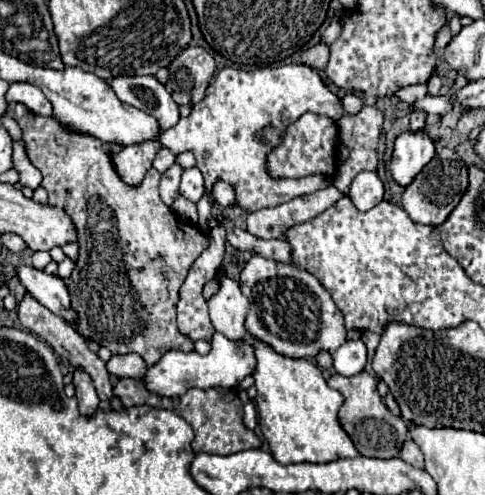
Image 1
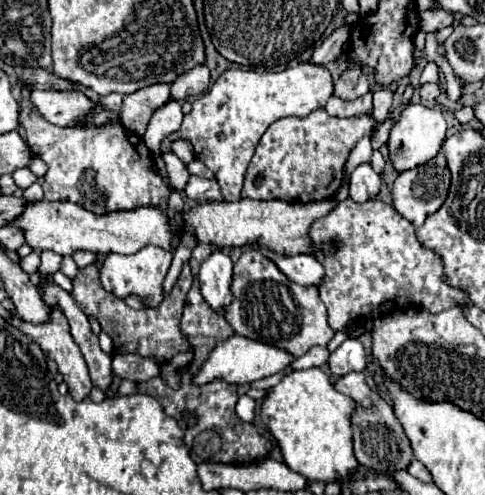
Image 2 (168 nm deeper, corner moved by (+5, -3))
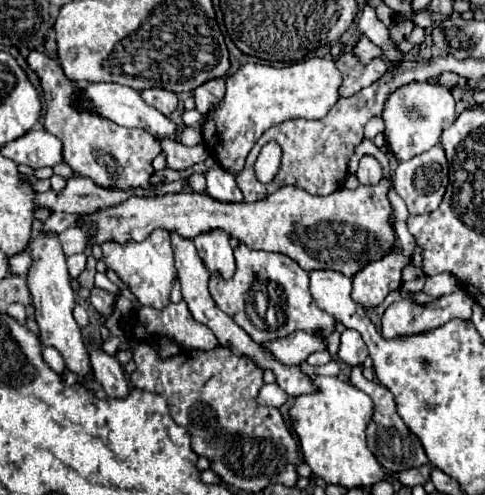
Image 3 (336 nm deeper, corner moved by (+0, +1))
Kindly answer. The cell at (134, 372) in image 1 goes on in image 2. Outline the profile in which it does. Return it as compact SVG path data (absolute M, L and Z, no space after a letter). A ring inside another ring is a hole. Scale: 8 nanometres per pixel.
M136 353L114 355L112 357L112 373L120 379L130 379L134 383L148 381L160 373L160 365L156 361L148 361Z

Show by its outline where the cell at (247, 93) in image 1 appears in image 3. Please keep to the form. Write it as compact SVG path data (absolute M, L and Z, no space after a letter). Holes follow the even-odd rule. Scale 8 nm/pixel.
M310 56L277 69L267 62L247 63L227 79L227 93L219 109L207 113L203 125L205 149L217 157L223 169L237 175L249 149L273 125L289 119L323 119L339 99L341 73L331 57Z

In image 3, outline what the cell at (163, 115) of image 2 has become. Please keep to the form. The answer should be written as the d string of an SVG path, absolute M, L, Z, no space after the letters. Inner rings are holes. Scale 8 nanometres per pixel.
M193 109L193 111L185 111L185 113L183 113L183 123L185 123L187 127L191 127L191 129L197 129L197 131L201 133L203 123L205 123L205 117L203 117L197 109Z

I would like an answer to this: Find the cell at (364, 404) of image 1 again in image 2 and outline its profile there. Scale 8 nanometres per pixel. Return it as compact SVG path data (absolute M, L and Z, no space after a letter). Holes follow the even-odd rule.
M348 373L340 377L334 387L348 395L354 401L354 411L350 415L352 431L354 431L354 455L360 465L368 465L370 469L384 471L384 469L406 469L412 461L412 449L410 441L404 435L404 429L400 421L394 415L394 409L374 391L366 385L364 373Z

